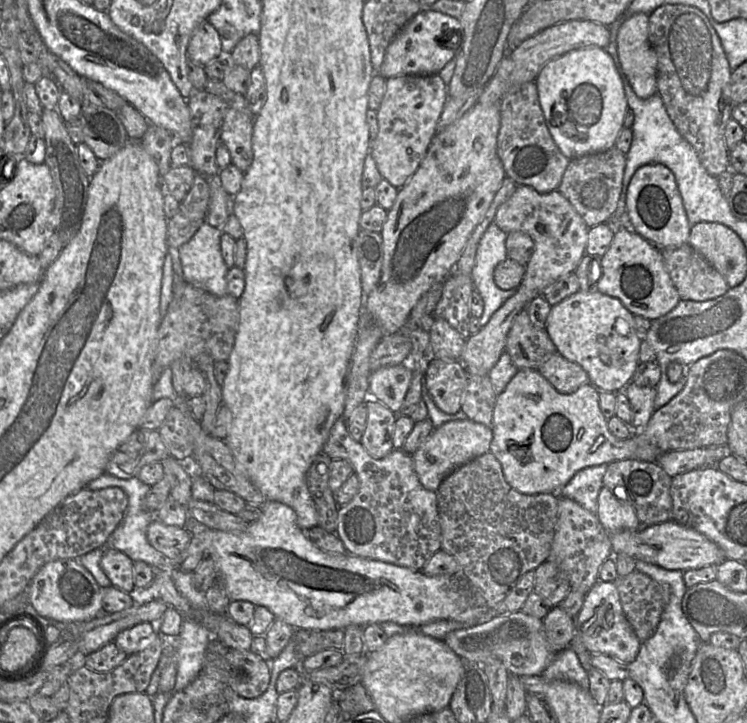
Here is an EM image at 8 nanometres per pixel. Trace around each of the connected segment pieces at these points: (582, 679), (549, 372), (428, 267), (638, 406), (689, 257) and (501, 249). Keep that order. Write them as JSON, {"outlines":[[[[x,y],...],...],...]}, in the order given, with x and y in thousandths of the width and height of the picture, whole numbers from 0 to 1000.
{"outlines":[[[[763,895],[746,903],[724,935],[731,941],[758,941],[788,953],[787,931],[778,920],[770,900]]],[[[747,487],[719,509],[735,530],[750,544],[763,545],[788,530],[786,515],[772,502],[759,498]]],[[[637,141],[616,165],[581,187],[562,230],[533,263],[509,321],[513,331],[510,382],[486,416],[486,426],[499,437],[514,465],[537,458],[561,414],[582,393],[593,391],[606,378],[631,322],[655,289],[677,246],[665,213],[668,177],[668,142],[645,145]]],[[[843,528],[834,541],[843,556],[847,570],[845,592],[857,595],[866,588],[877,568],[878,535],[854,534]]],[[[922,337],[889,344],[886,353],[912,415],[946,416],[975,402],[967,380]]],[[[659,307],[647,324],[637,347],[636,364],[631,383],[637,401],[647,418],[647,434],[641,440],[648,452],[657,437],[683,412],[691,401],[672,401],[661,389],[664,368],[679,358],[679,322]]]]}

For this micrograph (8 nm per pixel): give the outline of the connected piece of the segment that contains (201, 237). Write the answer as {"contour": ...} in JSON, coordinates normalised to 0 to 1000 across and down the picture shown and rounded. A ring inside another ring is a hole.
{"contour":[[[274,306],[256,331],[238,343],[248,389],[289,409],[305,407],[303,382],[307,371],[296,351],[296,324],[296,315],[285,314]]]}

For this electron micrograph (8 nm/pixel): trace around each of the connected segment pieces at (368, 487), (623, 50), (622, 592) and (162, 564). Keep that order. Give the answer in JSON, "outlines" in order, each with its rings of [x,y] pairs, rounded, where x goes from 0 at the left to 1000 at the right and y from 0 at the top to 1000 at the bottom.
{"outlines":[[[[459,577],[452,578],[444,589],[431,627],[444,635],[458,633],[467,638],[481,664],[481,676],[474,689],[466,697],[454,700],[452,705],[450,740],[461,751],[465,765],[556,790],[565,788],[590,759],[590,729],[584,679],[572,678],[564,671],[550,629],[538,621],[526,621],[514,633],[498,633],[486,615],[471,606]]],[[[850,18],[826,46],[827,79],[850,130],[865,137],[880,129],[881,80],[867,50],[869,21]]],[[[853,790],[823,802],[835,849],[857,888],[873,881],[896,830],[896,811]]],[[[142,656],[133,658],[115,672],[120,678],[134,678],[145,674],[162,675],[171,687],[171,698],[167,705],[165,718],[145,746],[143,755],[167,765],[173,772],[181,776],[191,776],[201,781],[206,788],[228,787],[233,783],[225,773],[209,761],[198,748],[197,732],[201,723],[209,716],[207,711],[201,708],[194,700],[194,692],[202,678],[202,672],[190,667],[185,658],[165,663],[155,658]]]]}

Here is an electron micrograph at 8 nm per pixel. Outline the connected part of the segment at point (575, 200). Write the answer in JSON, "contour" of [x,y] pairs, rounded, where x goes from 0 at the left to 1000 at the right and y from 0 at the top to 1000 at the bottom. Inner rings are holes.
{"contour":[[[825,202],[763,221],[747,264],[762,277],[788,315],[815,308],[833,267],[838,213]]]}

